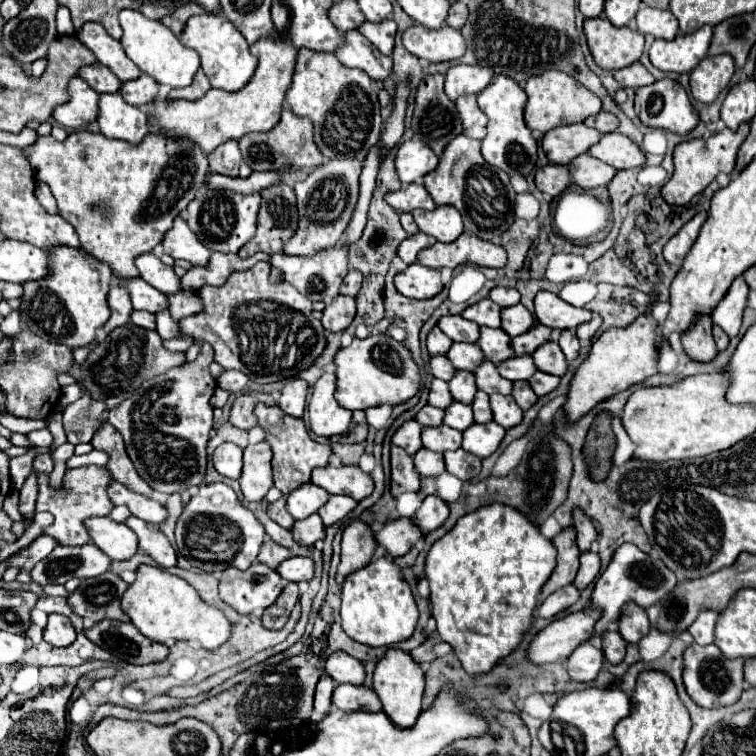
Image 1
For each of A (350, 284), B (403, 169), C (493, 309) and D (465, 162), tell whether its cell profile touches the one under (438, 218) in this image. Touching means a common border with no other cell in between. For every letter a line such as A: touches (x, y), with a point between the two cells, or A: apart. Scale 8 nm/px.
A: apart
B: apart
C: apart
D: touches (457, 211)

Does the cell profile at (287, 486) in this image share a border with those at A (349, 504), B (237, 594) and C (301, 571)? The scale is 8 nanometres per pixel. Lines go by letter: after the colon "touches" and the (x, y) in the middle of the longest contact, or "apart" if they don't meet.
A: apart
B: apart
C: apart

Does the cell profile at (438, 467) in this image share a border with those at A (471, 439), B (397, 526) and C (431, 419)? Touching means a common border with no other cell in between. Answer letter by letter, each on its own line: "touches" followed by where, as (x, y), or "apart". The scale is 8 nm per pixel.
A: apart
B: apart
C: apart

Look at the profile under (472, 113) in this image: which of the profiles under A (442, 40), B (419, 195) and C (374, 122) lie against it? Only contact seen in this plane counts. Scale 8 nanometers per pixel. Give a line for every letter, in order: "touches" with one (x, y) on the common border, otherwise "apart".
A: apart
B: apart
C: apart

